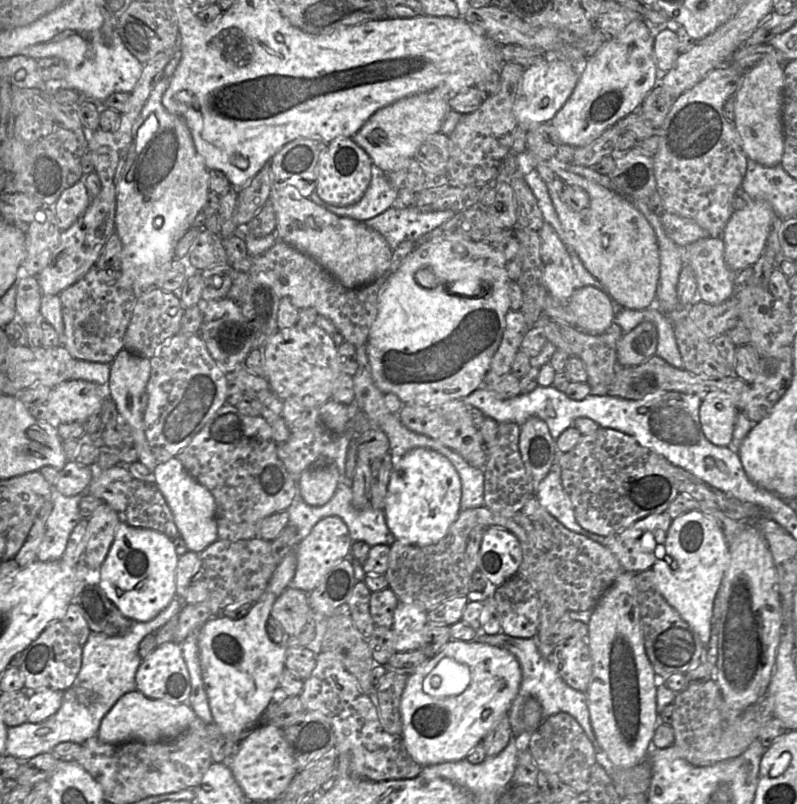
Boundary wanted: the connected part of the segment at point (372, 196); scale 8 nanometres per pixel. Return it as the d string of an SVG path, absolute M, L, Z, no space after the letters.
M372 166L372 178L361 200L351 206L338 207L324 202L316 192L310 195L310 199L317 205L330 212L366 222L393 207L399 192L390 184L386 173Z

